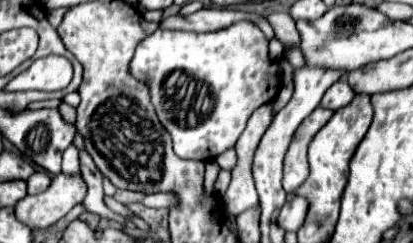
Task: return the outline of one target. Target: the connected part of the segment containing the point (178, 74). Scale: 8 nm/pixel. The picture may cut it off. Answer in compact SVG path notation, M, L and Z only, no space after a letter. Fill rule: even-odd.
M237 21L235 25L213 33L157 29L137 45L135 55L129 61L131 75L147 85L157 117L171 135L173 149L181 159L215 159L219 153L237 143L251 113L263 103L273 101L279 91L279 81L273 81L273 65L267 55L267 45L269 41L261 29L251 21Z

